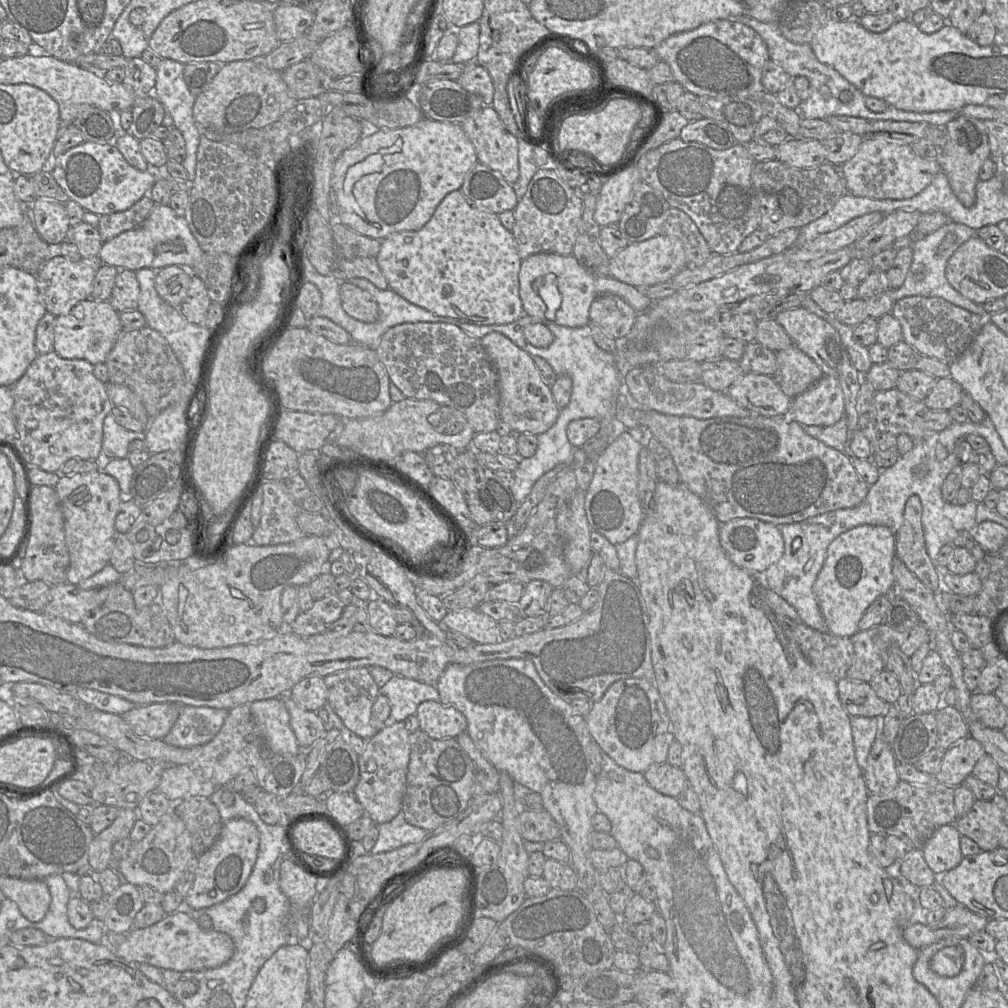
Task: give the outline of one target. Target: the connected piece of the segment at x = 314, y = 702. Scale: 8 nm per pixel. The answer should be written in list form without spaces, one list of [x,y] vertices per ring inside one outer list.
[[[308,676],[299,681],[288,695],[303,709],[316,712],[328,702],[328,688],[321,676]]]

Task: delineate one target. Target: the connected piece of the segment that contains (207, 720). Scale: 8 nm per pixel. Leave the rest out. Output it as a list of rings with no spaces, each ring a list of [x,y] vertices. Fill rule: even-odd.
[[[185,705],[163,741],[180,748],[204,745],[217,735],[228,713],[227,709]]]

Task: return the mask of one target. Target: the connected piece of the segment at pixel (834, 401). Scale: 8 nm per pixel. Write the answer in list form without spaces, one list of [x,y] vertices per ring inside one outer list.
[[[823,375],[792,399],[788,417],[802,426],[832,426],[845,417],[844,393],[838,381]]]

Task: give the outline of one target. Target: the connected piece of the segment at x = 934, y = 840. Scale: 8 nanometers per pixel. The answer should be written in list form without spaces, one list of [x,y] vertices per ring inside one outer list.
[[[954,824],[936,829],[922,847],[927,865],[938,877],[957,867],[963,855],[960,847],[961,835]]]

